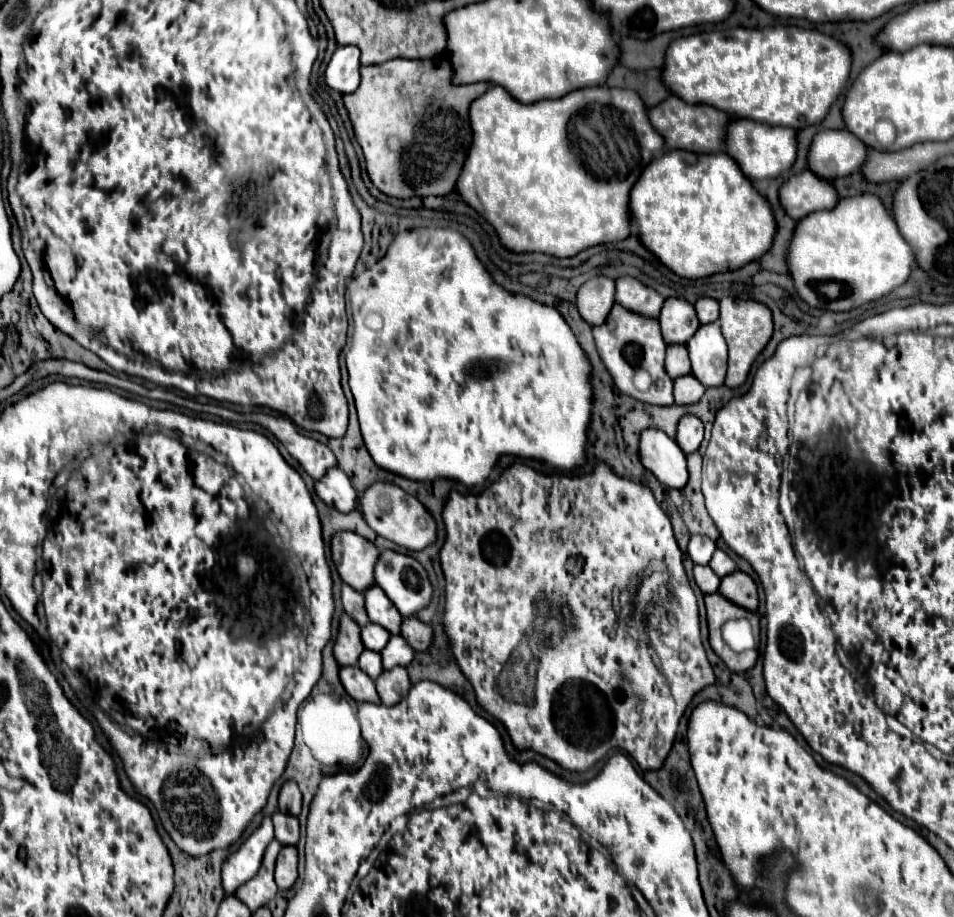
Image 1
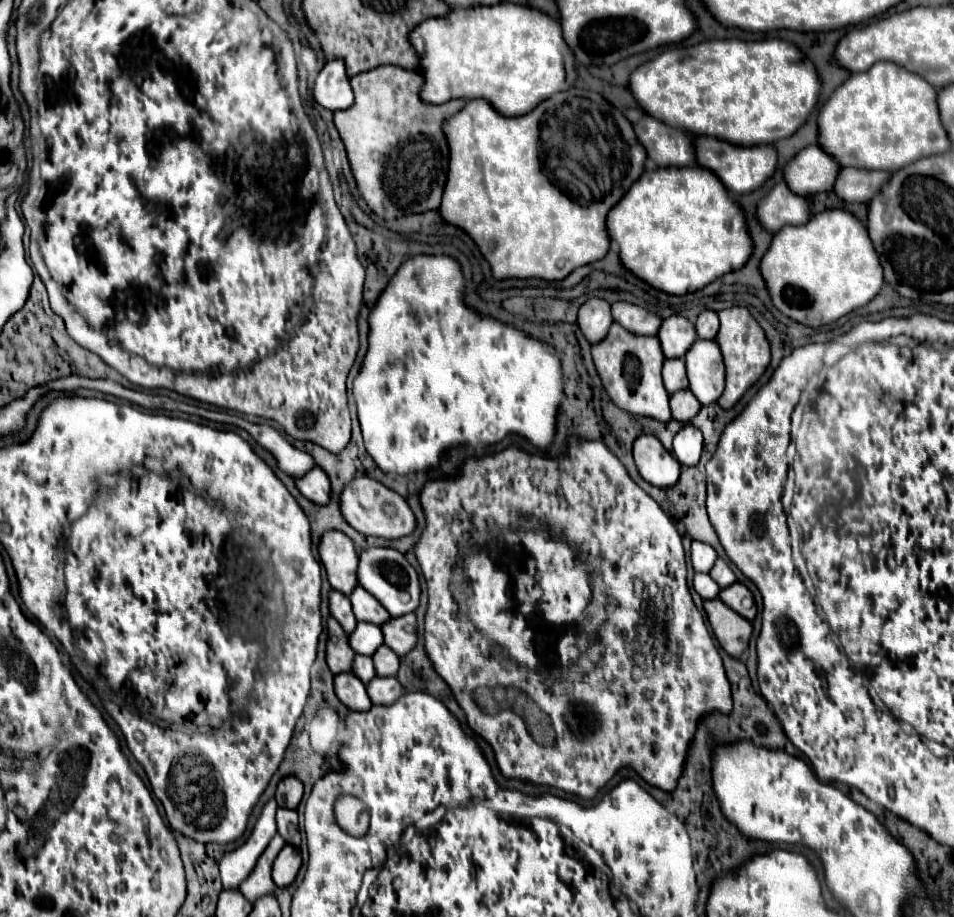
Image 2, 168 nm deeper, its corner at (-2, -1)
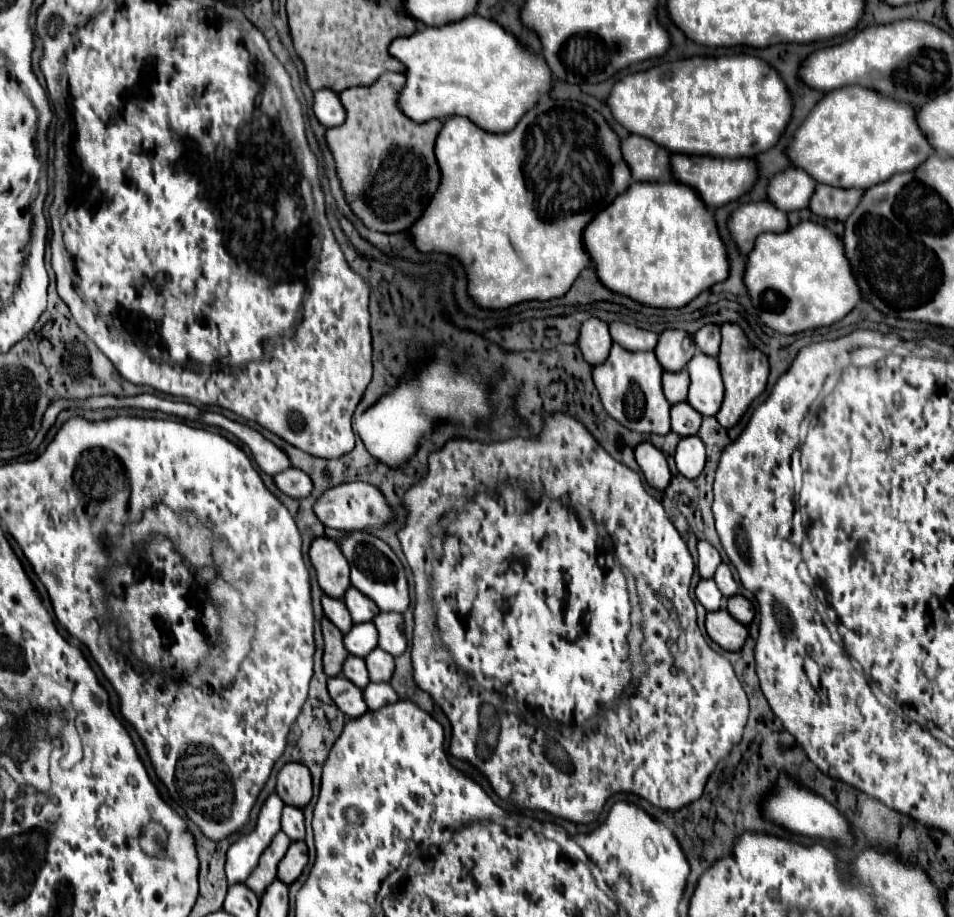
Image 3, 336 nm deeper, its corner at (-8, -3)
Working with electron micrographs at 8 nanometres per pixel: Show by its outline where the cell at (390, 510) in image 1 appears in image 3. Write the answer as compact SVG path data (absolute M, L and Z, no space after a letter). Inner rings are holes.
M365 481L341 483L329 489L315 503L315 513L327 527L341 529L341 531L365 531L369 527L389 525L389 521L393 521L393 509L385 505L385 497L381 497L381 491L373 489L373 485L365 485Z

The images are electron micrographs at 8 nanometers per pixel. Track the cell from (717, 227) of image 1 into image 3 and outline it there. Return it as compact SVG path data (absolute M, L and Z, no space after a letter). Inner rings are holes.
M635 181L609 209L597 213L597 217L585 229L585 249L595 261L601 283L617 293L633 297L639 303L651 307L683 307L699 293L721 283L729 277L729 251L719 235L715 215L701 205L701 197L689 189L689 185L673 183L649 183Z

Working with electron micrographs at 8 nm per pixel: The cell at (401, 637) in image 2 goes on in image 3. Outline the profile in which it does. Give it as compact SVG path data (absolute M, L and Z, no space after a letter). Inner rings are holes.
M379 613L373 619L379 631L379 647L393 657L399 657L407 649L407 639L403 635L403 615L401 613Z

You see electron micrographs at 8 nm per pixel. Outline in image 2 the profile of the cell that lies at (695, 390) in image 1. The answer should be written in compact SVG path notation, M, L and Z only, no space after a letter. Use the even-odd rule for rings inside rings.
M679 391L679 393L671 395L669 405L671 405L671 417L679 423L691 421L701 409L697 399L691 395L691 391Z

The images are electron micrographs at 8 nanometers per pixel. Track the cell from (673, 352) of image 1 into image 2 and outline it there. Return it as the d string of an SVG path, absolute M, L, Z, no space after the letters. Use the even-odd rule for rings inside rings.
M667 359L663 363L663 385L669 395L675 391L687 389L687 375L685 375L683 359Z

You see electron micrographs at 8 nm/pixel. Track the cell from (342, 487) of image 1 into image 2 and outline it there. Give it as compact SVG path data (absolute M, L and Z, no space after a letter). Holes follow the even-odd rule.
M319 467L309 469L303 477L295 479L295 487L301 491L303 497L307 497L313 503L327 503L329 501L329 479L319 471Z

